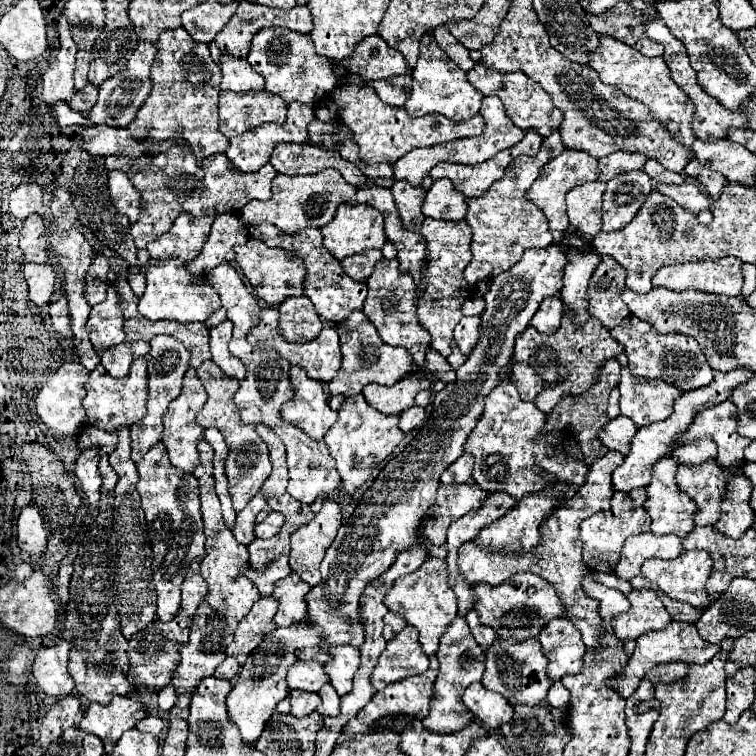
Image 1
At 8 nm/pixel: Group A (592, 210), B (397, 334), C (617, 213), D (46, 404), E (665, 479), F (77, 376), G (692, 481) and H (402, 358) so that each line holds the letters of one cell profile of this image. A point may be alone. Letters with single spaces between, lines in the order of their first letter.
A
B
C
D F
E
G
H

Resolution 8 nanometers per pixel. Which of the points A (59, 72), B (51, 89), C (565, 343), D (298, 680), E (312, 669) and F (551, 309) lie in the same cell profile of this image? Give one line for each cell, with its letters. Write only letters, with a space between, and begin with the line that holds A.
A B
C
D E
F

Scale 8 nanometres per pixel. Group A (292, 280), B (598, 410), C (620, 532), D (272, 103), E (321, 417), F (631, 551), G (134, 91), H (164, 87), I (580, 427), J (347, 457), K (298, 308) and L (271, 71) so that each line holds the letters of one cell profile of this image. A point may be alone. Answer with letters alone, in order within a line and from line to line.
A
B I
C
D
E
F
G
H
J
K
L

